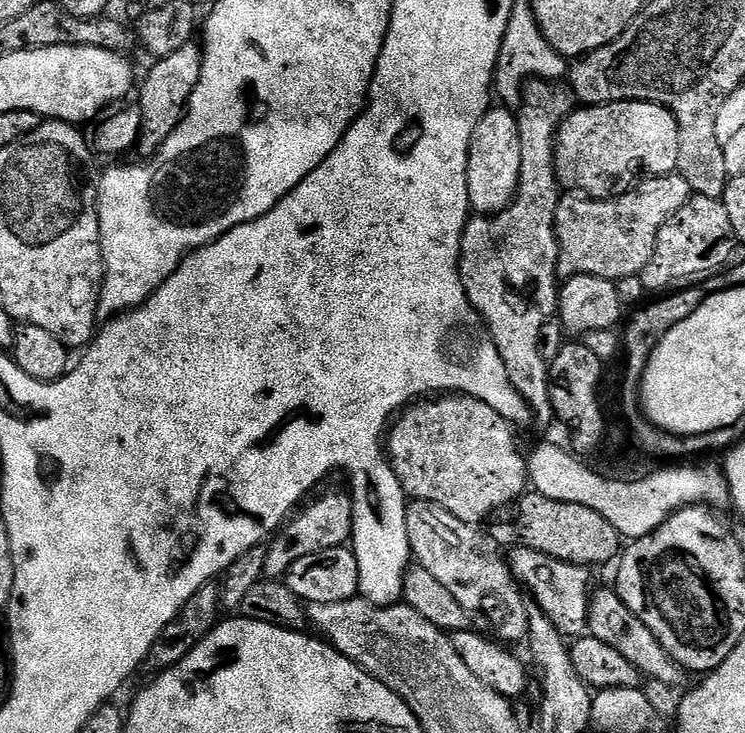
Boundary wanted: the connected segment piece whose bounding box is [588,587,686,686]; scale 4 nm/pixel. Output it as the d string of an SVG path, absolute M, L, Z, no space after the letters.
M597 587L593 591L588 601L588 632L600 642L606 642L606 646L614 646L614 650L618 650L618 654L622 654L622 658L626 658L630 666L640 671L641 677L673 686L680 686L686 679L684 669L672 661L670 654L666 654L658 638L650 634L646 622L635 616L630 606L626 606L626 602L622 602L620 595L611 587Z

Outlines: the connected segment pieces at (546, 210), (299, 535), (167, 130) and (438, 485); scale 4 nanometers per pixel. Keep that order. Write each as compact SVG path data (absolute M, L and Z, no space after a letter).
M530 80L525 83L516 112L522 138L522 163L516 196L508 207L491 218L473 215L464 225L464 233L460 236L460 281L464 292L498 346L498 354L502 354L510 382L532 407L537 425L553 423L554 420L548 389L549 365L538 355L538 330L542 330L545 322L553 319L558 312L556 211L562 195L562 185L556 179L555 137L561 122L573 108L571 93L559 83L546 80Z
M347 491L328 492L325 496L318 497L313 504L307 504L305 503L275 533L274 539L267 545L268 553L264 567L267 579L283 581L288 575L290 566L294 566L294 562L310 554L322 554L322 550L343 548L351 541L352 527L356 521L356 505L352 503L351 495Z
M193 42L191 44L187 44L186 46L182 46L182 50L174 50L174 54L166 54L166 58L162 58L161 60L156 60L155 63L153 63L153 68L149 70L148 73L144 76L144 81L139 81L138 84L138 92L140 88L140 101L138 101L138 107L140 110L140 139L138 141L138 152L141 152L141 157L147 158L156 151L161 148L161 146L164 145L166 142L166 138L170 138L170 134L172 132L176 131L176 127L180 125L181 120L184 118L184 110L188 106L188 99L191 98L191 96L194 94L194 90L198 86L198 82L200 81L200 70L202 68L202 62L204 61L204 54L201 48L201 45L199 43Z
M444 394L413 403L399 413L386 436L386 459L409 498L442 506L442 510L450 510L454 518L476 526L491 512L507 504L515 505L529 487L526 456L523 451L520 453L512 432L513 425L505 422L498 410L490 410L486 402L463 394Z

